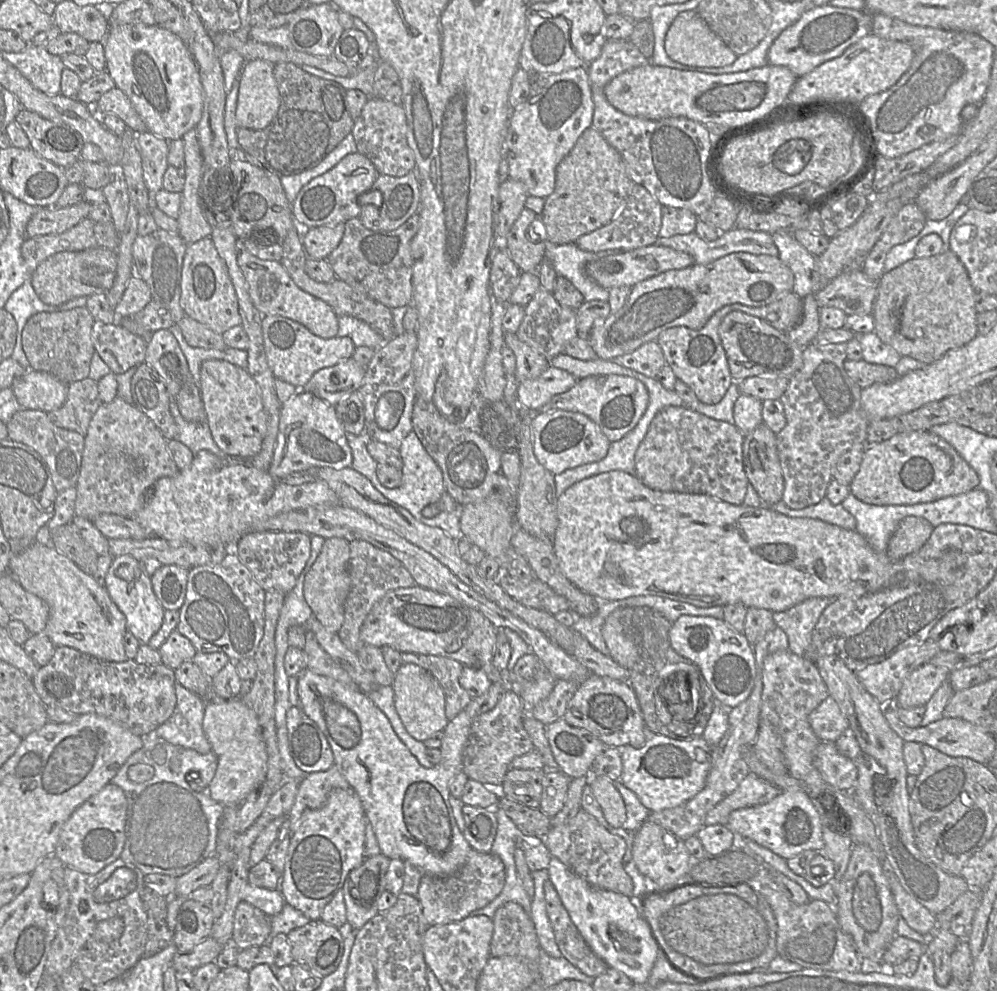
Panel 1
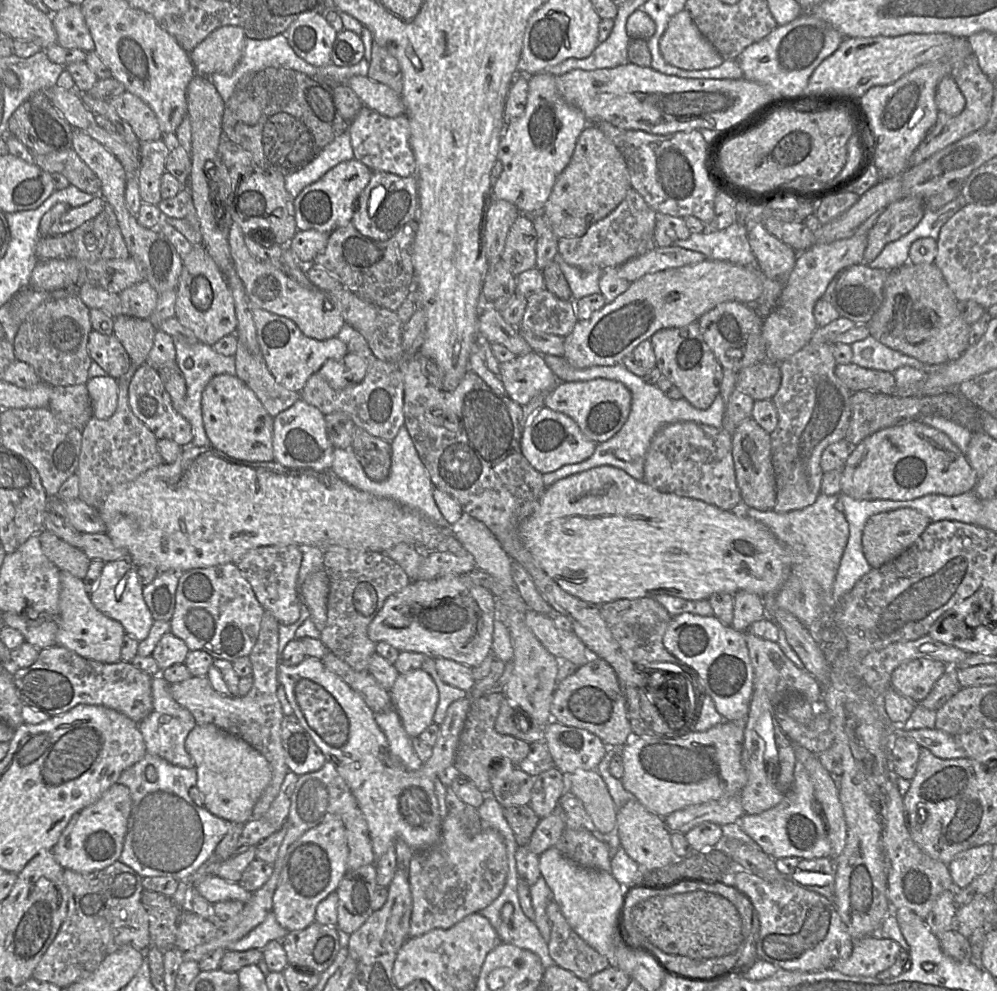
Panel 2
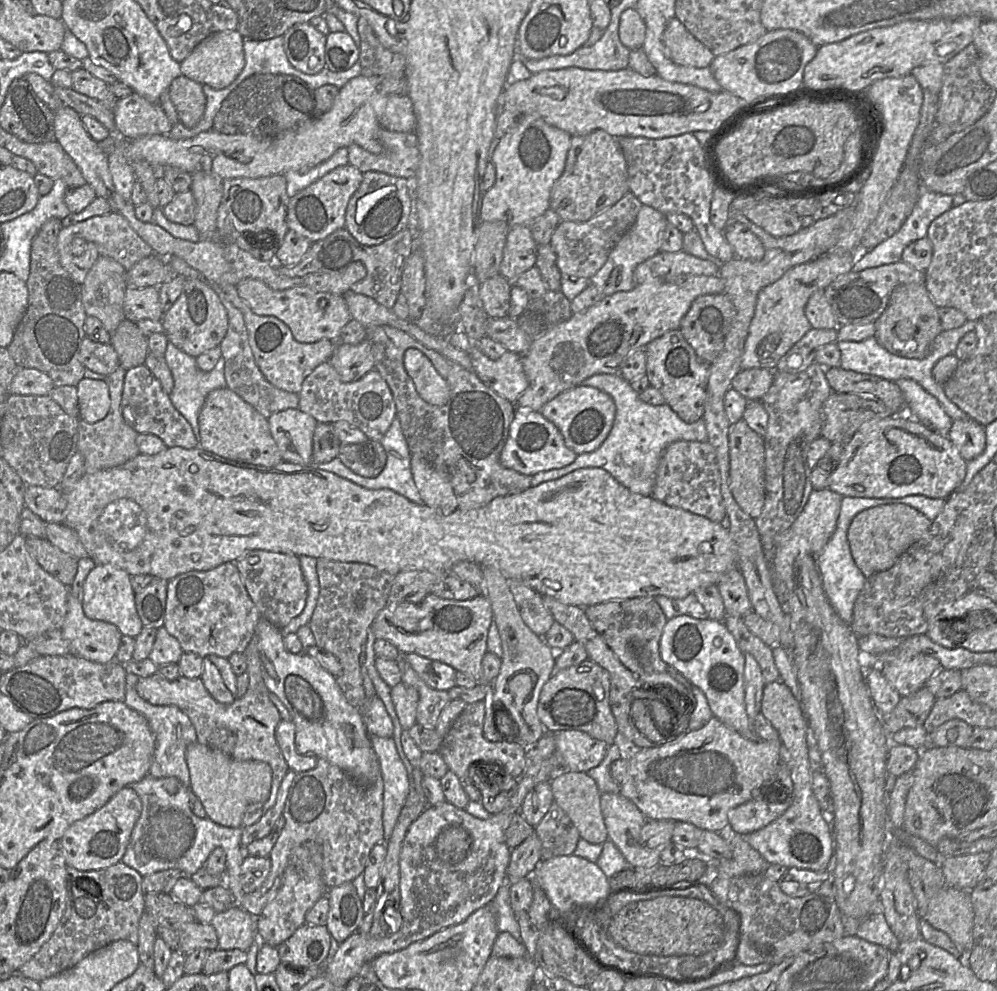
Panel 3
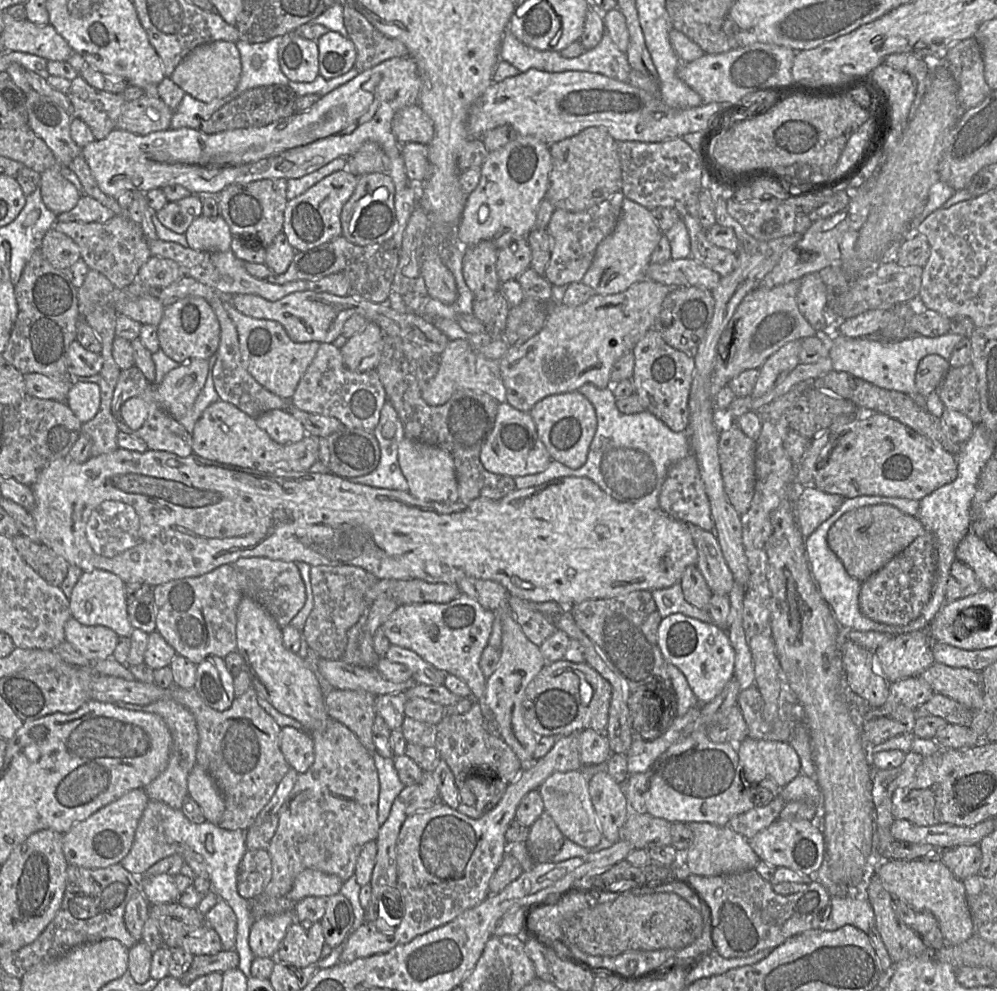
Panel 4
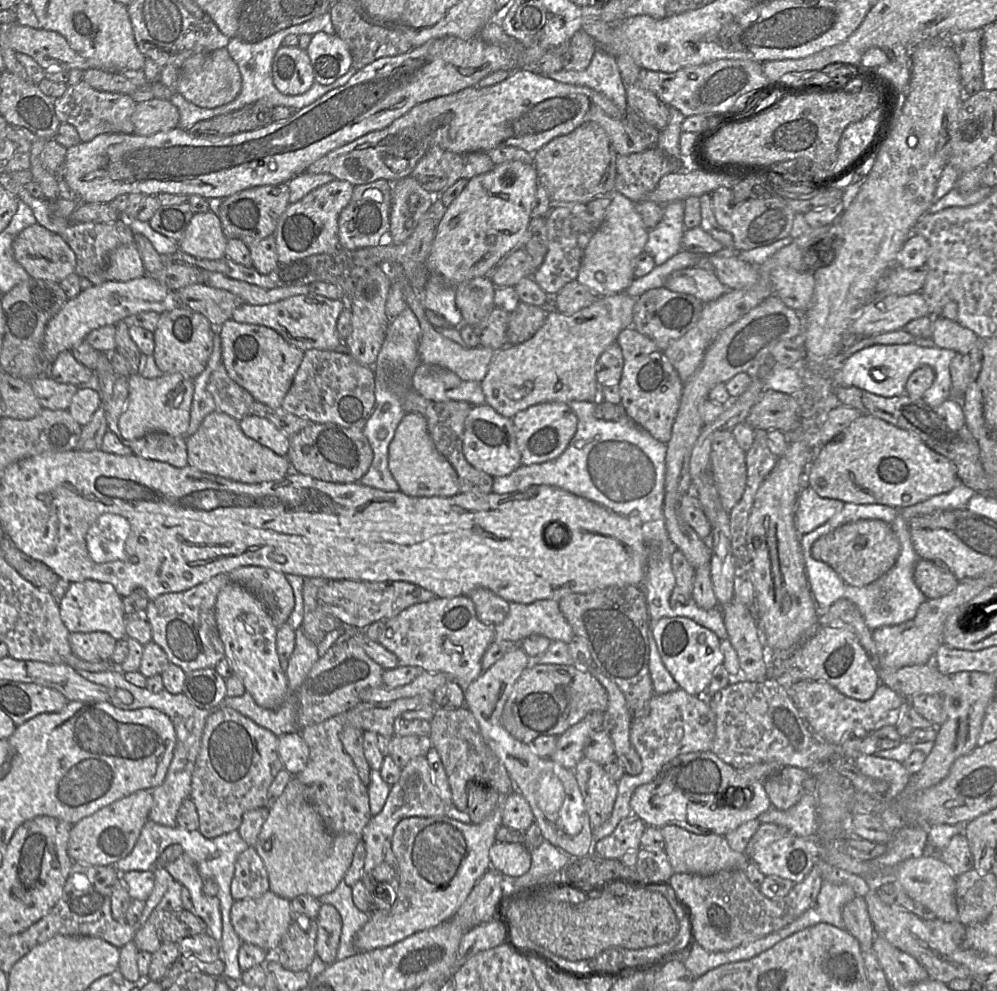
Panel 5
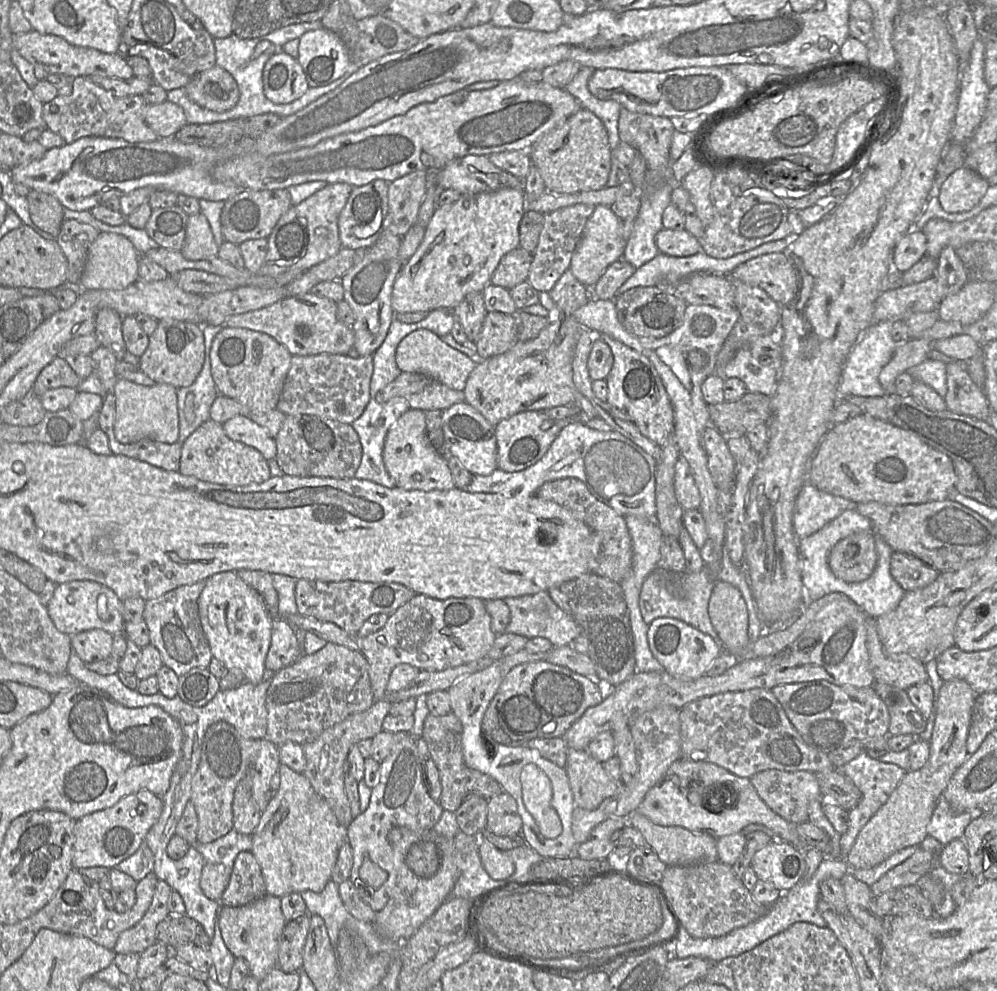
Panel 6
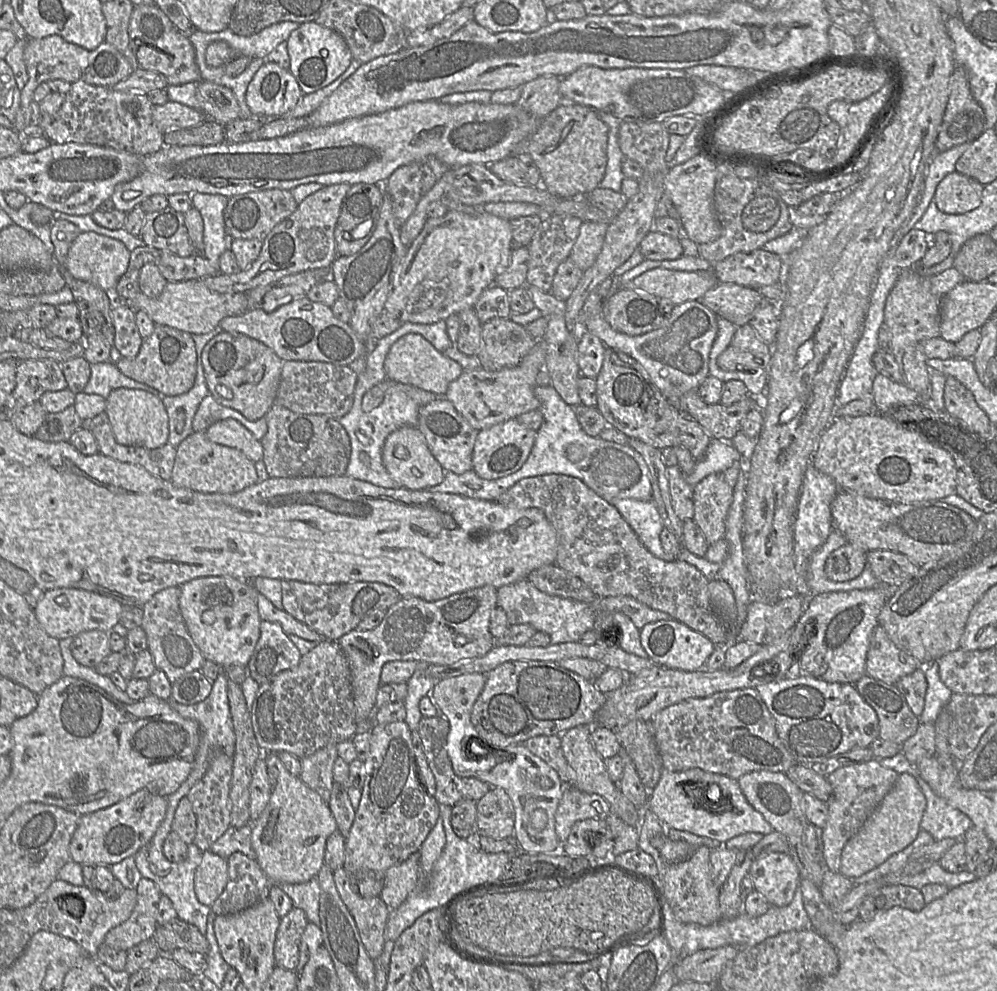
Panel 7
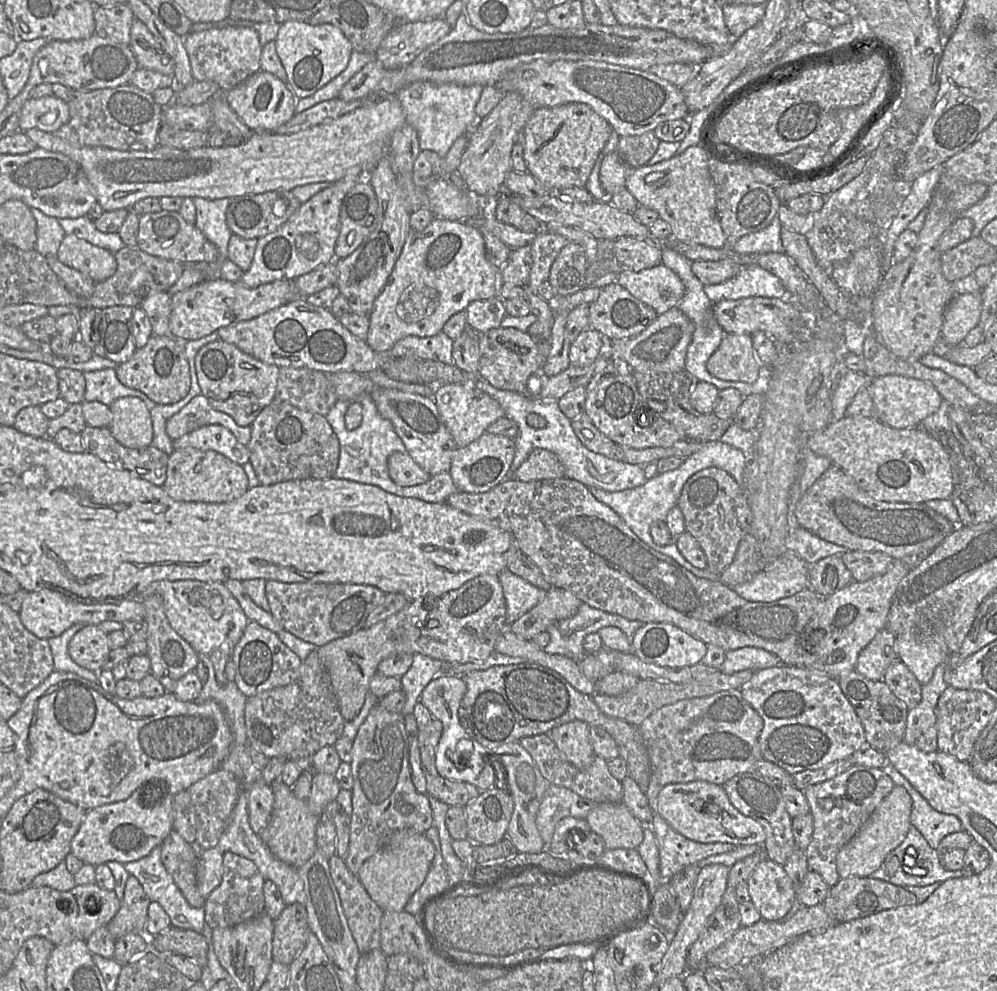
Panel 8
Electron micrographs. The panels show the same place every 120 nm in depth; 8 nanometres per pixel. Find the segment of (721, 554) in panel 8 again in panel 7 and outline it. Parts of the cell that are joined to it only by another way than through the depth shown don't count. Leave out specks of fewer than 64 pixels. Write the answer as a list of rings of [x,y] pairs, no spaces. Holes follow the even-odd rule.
[[[736,462],[724,472],[709,474],[693,487],[692,519],[709,545],[725,538],[726,519],[740,471],[741,465]]]

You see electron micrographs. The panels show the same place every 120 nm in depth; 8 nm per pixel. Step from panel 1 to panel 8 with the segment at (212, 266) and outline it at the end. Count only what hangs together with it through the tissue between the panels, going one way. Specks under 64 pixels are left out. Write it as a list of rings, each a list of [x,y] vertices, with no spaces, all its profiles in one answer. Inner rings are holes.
[[[152,334],[145,346],[136,349],[133,356],[117,366],[118,380],[126,387],[144,393],[156,404],[172,404],[184,398],[191,387],[190,366],[184,342],[176,337]]]

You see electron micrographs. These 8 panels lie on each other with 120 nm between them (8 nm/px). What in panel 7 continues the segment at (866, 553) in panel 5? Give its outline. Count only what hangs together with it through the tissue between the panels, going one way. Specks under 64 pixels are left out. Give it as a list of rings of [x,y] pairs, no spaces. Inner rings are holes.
[[[846,543],[835,550],[825,563],[825,573],[834,582],[847,582],[857,578],[867,567],[867,551]]]

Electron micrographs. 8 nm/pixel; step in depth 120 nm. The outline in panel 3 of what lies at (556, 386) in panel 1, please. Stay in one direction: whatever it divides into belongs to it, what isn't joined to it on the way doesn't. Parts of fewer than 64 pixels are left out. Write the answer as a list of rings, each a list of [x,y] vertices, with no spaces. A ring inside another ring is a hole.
[[[474,345],[469,356],[472,371],[493,391],[516,405],[519,396],[528,387],[528,380],[523,370],[522,355],[506,352],[493,360]]]

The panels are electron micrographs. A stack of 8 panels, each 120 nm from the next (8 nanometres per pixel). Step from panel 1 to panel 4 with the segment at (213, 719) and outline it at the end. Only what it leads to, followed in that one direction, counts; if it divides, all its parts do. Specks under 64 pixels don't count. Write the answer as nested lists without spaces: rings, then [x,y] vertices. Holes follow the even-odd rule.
[[[198,764],[188,776],[188,795],[199,805],[206,821],[218,824],[225,810],[224,797],[212,777]]]

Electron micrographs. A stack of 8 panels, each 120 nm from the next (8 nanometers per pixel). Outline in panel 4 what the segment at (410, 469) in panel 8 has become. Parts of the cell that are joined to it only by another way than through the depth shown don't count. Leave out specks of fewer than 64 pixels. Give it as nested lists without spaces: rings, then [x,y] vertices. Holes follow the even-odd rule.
[[[404,438],[398,445],[398,462],[413,497],[440,503],[459,501],[454,460],[446,450]]]

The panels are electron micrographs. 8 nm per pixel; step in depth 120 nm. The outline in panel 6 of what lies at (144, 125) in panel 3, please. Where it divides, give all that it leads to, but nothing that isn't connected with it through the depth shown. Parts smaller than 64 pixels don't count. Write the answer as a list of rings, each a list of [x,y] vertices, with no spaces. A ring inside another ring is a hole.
[[[169,100],[160,104],[147,104],[144,120],[162,138],[173,137],[188,123],[182,107]]]

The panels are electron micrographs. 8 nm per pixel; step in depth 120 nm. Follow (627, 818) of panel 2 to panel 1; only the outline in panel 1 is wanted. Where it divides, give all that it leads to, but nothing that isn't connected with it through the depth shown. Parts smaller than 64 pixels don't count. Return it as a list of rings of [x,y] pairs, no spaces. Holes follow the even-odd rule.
[[[649,821],[642,823],[633,833],[632,861],[649,881],[653,892],[660,894],[690,882],[686,877],[694,862],[684,844],[684,839]]]

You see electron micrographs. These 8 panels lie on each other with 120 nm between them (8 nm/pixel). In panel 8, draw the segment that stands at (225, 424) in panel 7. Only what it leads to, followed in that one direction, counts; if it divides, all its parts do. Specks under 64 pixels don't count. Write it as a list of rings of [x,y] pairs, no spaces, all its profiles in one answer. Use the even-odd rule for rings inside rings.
[[[218,424],[197,428],[173,441],[174,450],[186,447],[213,450],[240,465],[250,459],[248,447],[240,443],[229,429]]]

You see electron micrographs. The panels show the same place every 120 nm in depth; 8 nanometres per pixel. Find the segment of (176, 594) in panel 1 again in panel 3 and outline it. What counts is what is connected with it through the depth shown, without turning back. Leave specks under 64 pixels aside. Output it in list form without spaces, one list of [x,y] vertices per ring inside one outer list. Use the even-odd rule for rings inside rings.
[[[155,578],[143,590],[135,593],[135,606],[143,626],[160,628],[164,624],[168,581]]]

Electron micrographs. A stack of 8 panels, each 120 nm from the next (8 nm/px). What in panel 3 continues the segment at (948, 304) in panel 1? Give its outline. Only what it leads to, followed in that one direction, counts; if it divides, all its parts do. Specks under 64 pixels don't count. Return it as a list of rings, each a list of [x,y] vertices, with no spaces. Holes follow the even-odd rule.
[[[901,284],[891,293],[884,312],[874,321],[875,334],[880,345],[890,353],[905,357],[925,358],[934,339],[943,332],[938,307],[934,304],[925,284]]]

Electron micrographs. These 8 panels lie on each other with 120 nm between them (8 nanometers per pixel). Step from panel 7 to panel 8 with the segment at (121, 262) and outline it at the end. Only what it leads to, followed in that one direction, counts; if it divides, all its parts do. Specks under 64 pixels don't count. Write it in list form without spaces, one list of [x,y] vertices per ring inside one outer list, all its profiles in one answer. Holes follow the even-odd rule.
[[[65,235],[57,257],[63,264],[88,275],[95,283],[110,278],[117,269],[113,253],[75,235]]]

